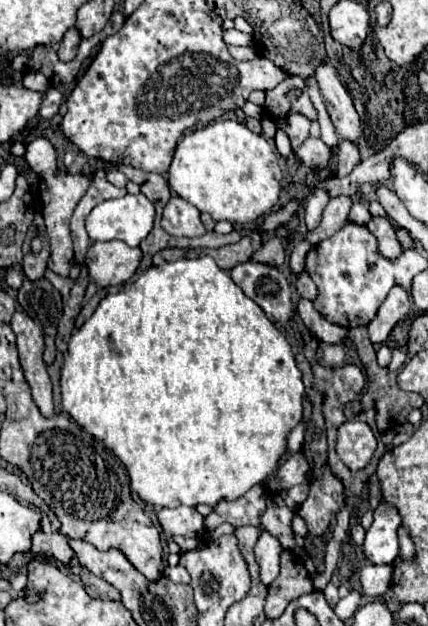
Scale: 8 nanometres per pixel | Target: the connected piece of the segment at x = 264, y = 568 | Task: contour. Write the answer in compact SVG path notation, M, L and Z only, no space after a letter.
M261 531L257 543L255 543L255 559L261 565L261 581L269 585L279 575L279 555L283 547L281 543L269 535L267 531Z

